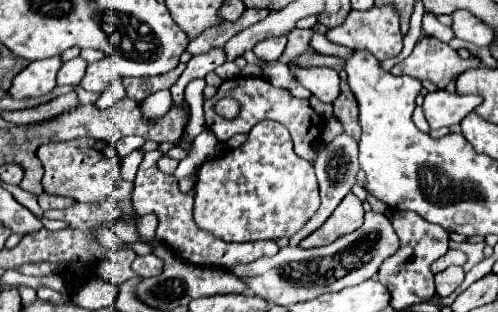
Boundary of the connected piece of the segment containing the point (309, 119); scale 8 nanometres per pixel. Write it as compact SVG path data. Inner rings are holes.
M234 77L234 79L226 79L220 87L218 87L218 93L204 101L204 113L206 113L206 127L210 131L214 131L214 135L226 143L232 135L236 133L248 133L258 121L262 119L274 119L278 123L282 123L290 135L292 135L292 141L294 141L294 151L306 159L306 161L314 161L316 159L316 153L312 151L312 143L316 143L316 139L320 137L322 133L322 127L324 127L324 121L320 117L314 115L314 109L310 107L308 99L298 99L294 97L288 89L282 89L282 87L274 87L270 81L266 81L264 77ZM224 97L230 97L230 99L236 99L240 101L240 113L238 117L234 119L224 119L220 117L216 111L214 111L214 105L216 101L224 99Z

